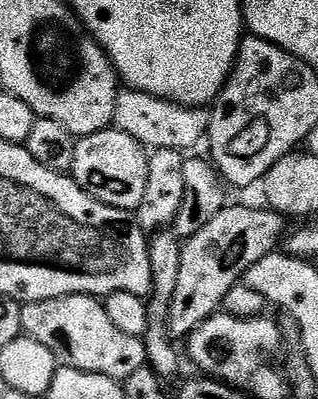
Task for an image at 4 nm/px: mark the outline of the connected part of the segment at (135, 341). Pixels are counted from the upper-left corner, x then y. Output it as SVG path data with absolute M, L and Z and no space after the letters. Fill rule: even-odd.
M63 296L53 300L25 304L22 307L22 326L24 327L23 335L42 342L42 346L49 348L57 358L66 362L69 368L105 376L117 382L126 382L130 378L130 374L134 374L134 370L145 367L148 363L143 339L118 330L118 326L110 318L110 314L106 314L103 303L94 296Z

